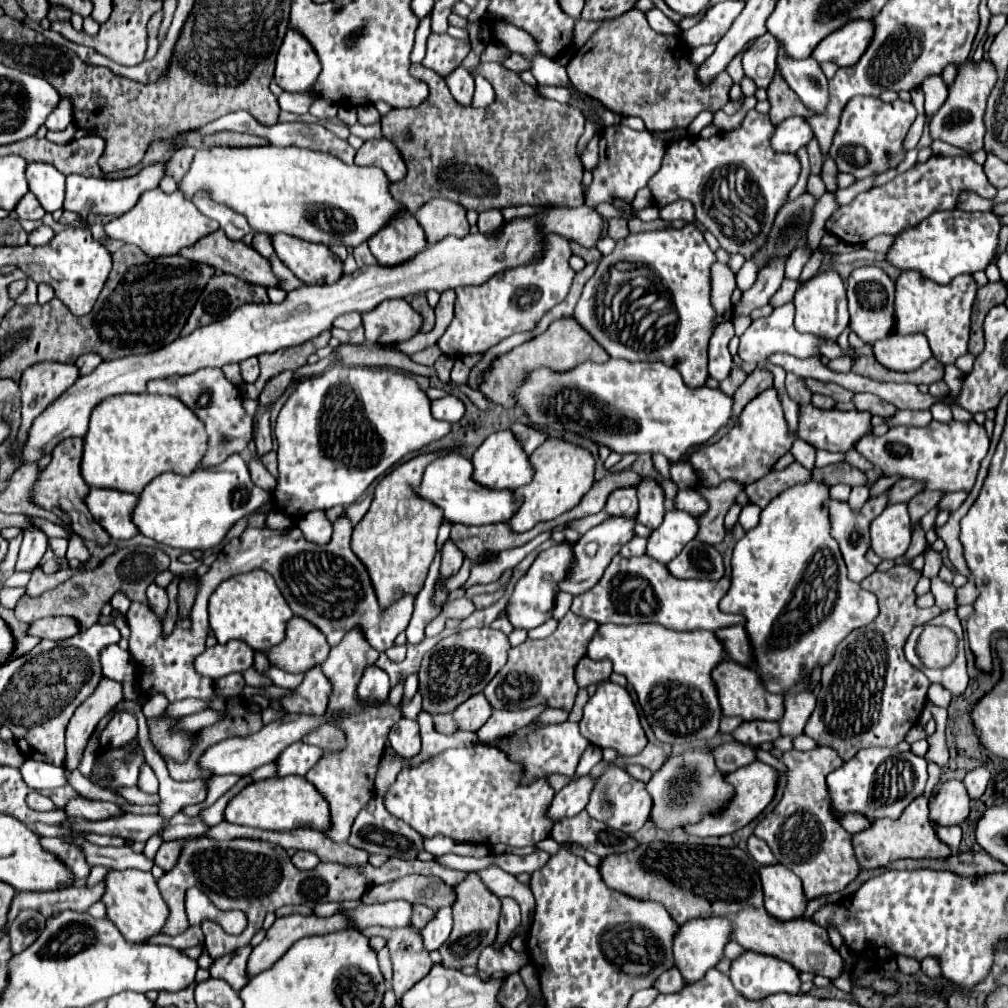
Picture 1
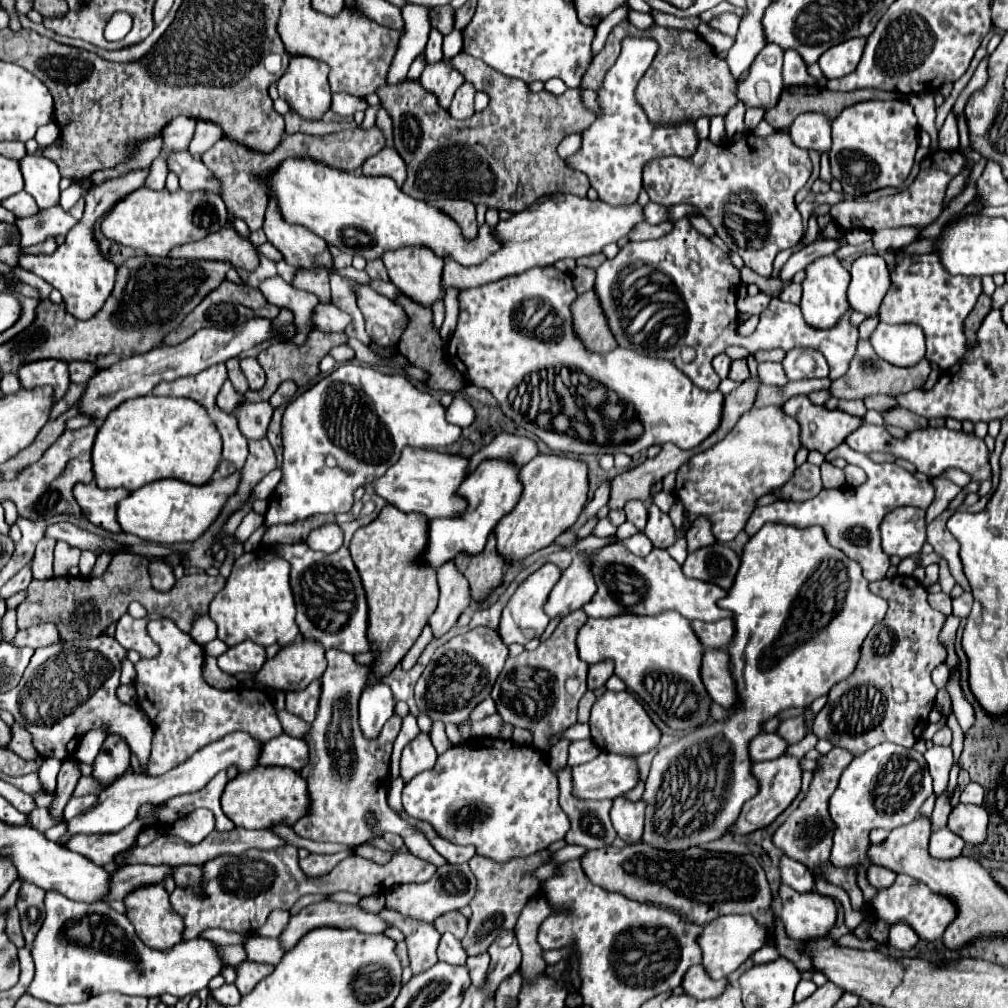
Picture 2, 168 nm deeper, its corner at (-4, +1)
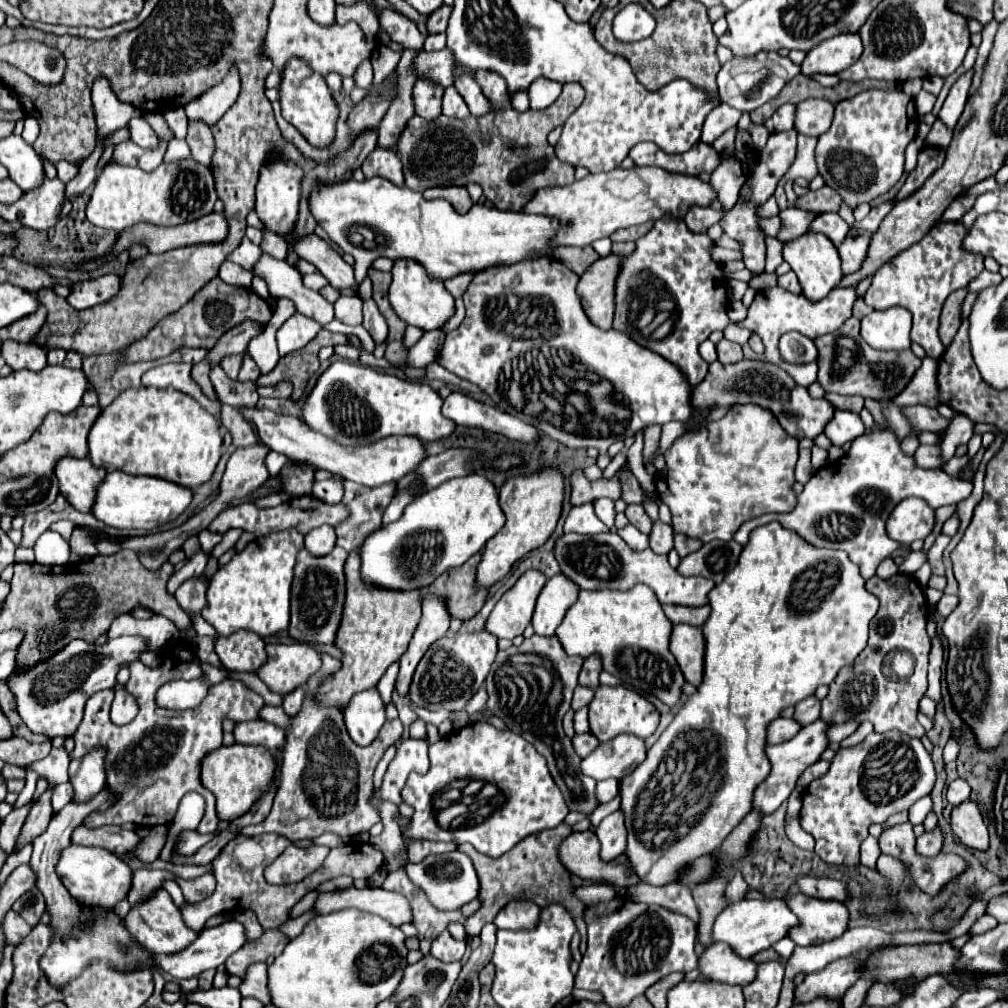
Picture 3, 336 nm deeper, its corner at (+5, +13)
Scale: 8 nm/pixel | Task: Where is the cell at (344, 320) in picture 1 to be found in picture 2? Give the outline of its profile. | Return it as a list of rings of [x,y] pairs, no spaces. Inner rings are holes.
[[[320,305],[314,311],[314,327],[320,331],[344,331],[352,323],[352,317],[338,309],[336,305]]]

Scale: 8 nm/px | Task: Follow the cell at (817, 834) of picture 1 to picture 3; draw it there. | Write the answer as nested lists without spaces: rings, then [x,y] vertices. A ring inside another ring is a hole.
[[[861,723],[859,729],[851,737],[847,737],[845,741],[841,741],[841,747],[853,747],[853,745],[861,743],[869,733],[873,733],[873,725],[871,723]]]

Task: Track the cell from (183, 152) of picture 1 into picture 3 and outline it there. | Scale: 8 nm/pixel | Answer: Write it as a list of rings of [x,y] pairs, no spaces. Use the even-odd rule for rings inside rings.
[[[231,69],[227,77],[215,85],[213,89],[205,91],[201,97],[185,105],[189,119],[205,119],[207,123],[217,123],[217,119],[235,103],[239,95],[239,75],[237,69]]]

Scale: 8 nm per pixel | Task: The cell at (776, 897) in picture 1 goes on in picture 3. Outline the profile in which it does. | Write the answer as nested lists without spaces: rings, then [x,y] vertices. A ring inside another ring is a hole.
[[[803,893],[793,895],[787,903],[801,919],[801,927],[793,927],[789,933],[789,937],[801,947],[833,941],[847,931],[849,911],[843,903],[825,903]]]

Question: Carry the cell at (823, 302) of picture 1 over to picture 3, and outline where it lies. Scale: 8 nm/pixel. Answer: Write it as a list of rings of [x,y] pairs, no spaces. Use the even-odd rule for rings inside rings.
[[[807,231],[801,237],[787,241],[783,247],[783,259],[791,265],[791,269],[795,271],[803,293],[809,301],[821,301],[843,277],[841,273],[841,259],[837,253],[837,247],[833,245],[833,241],[821,233],[813,233]]]

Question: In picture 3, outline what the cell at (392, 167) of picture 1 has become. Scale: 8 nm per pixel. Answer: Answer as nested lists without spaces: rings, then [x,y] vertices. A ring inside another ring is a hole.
[[[377,147],[363,163],[363,173],[365,179],[373,179],[373,177],[383,177],[391,183],[395,183],[397,187],[405,185],[403,183],[403,169],[401,169],[401,159],[397,157],[395,151],[389,149],[381,149]]]

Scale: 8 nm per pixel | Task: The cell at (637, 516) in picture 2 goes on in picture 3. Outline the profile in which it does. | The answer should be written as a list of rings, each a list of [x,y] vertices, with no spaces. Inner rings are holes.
[[[629,505],[627,511],[625,511],[627,519],[631,525],[635,525],[639,531],[643,531],[645,535],[651,533],[651,527],[653,527],[653,521],[649,519],[649,515],[645,513],[645,509],[641,505]]]

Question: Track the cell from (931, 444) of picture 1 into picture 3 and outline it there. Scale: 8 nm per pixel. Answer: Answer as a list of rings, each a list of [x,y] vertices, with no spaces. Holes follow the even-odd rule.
[[[839,409],[835,411],[829,425],[825,427],[825,435],[833,445],[845,445],[863,433],[865,433],[865,427],[859,415],[851,411],[839,411]]]

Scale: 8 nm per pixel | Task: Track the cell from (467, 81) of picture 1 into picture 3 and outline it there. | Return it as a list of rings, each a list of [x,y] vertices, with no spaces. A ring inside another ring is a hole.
[[[453,87],[445,89],[443,115],[455,117],[455,119],[467,119],[469,117],[469,107],[465,107],[465,101],[461,99],[461,95],[457,95],[457,91],[453,91]]]

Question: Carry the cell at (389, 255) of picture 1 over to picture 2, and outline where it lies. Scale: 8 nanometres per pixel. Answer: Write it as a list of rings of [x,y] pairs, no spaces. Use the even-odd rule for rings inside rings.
[[[412,245],[412,247],[400,247],[396,251],[384,251],[382,261],[386,265],[386,271],[390,275],[390,281],[410,299],[422,303],[422,305],[432,305],[434,301],[442,299],[442,285],[440,285],[440,275],[442,275],[442,259],[424,245]]]

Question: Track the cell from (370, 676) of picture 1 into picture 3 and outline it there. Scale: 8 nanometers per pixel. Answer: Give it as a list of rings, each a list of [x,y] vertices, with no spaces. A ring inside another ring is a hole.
[[[377,689],[357,693],[343,711],[343,717],[349,737],[361,747],[371,745],[385,723],[385,705]]]

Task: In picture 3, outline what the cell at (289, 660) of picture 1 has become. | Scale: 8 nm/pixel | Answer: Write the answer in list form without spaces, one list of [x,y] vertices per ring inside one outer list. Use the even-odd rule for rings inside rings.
[[[271,643],[265,649],[269,657],[257,675],[273,693],[289,695],[321,669],[321,657],[303,643]]]

